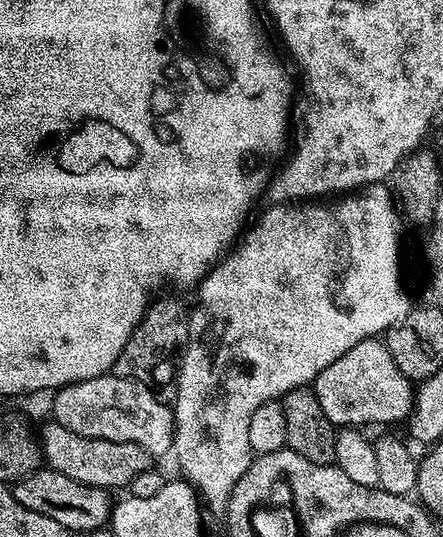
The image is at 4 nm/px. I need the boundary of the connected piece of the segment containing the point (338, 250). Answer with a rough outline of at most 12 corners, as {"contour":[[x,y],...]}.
{"contour":[[383,183],[268,208],[200,281],[171,455],[208,500],[258,406],[410,307]]}

